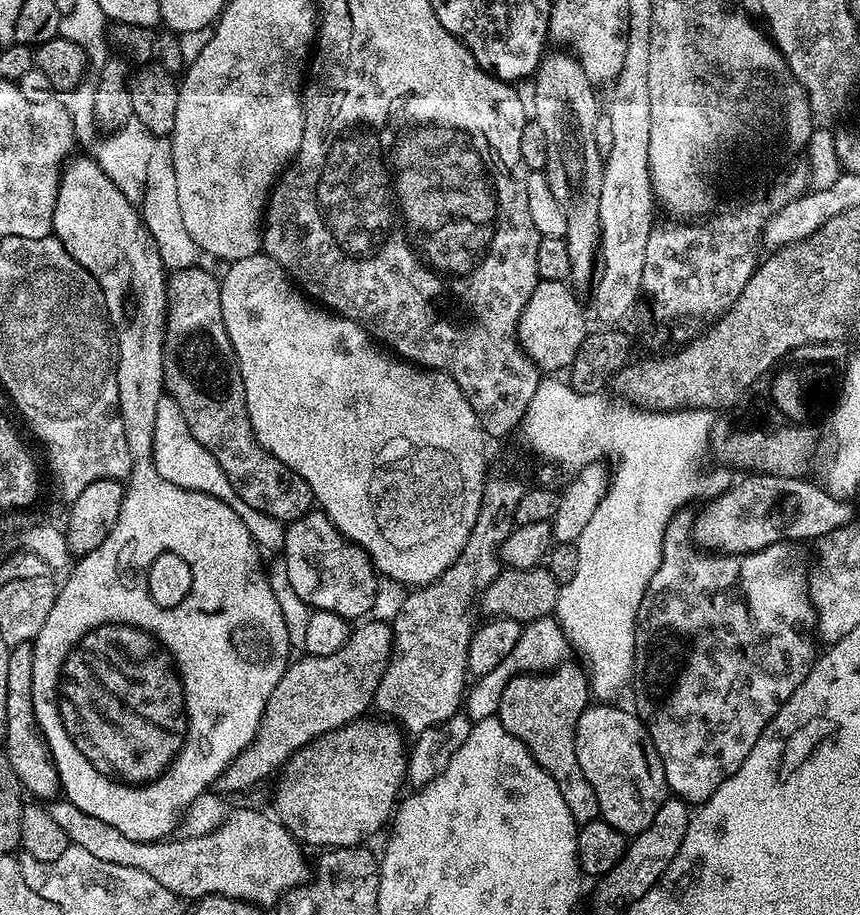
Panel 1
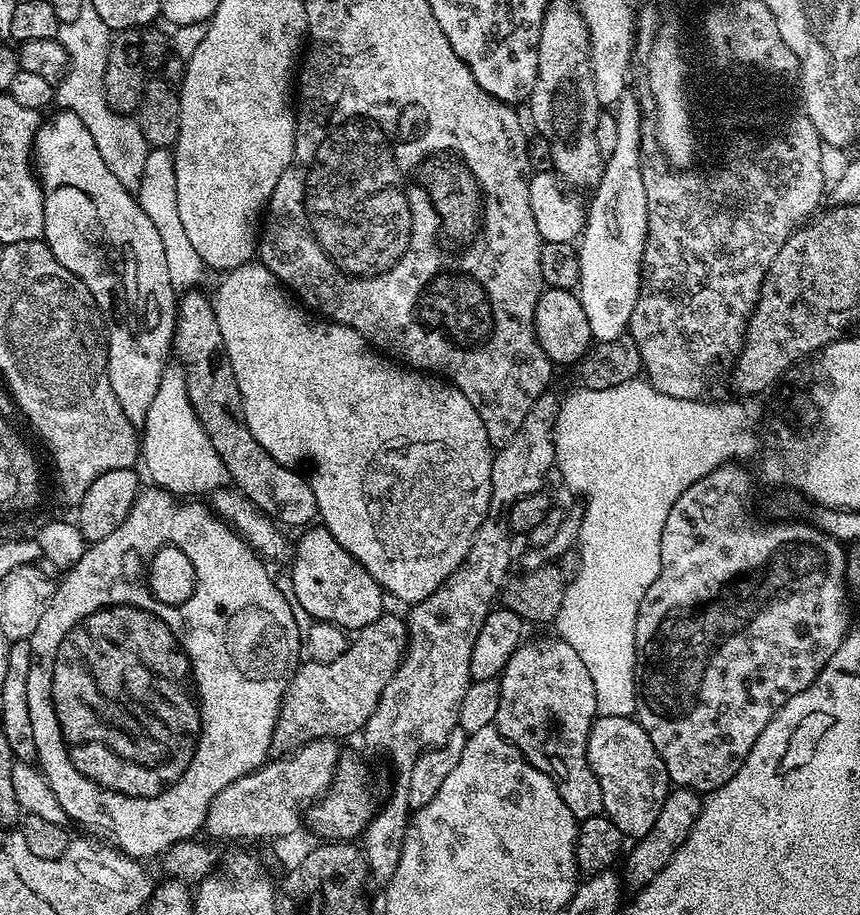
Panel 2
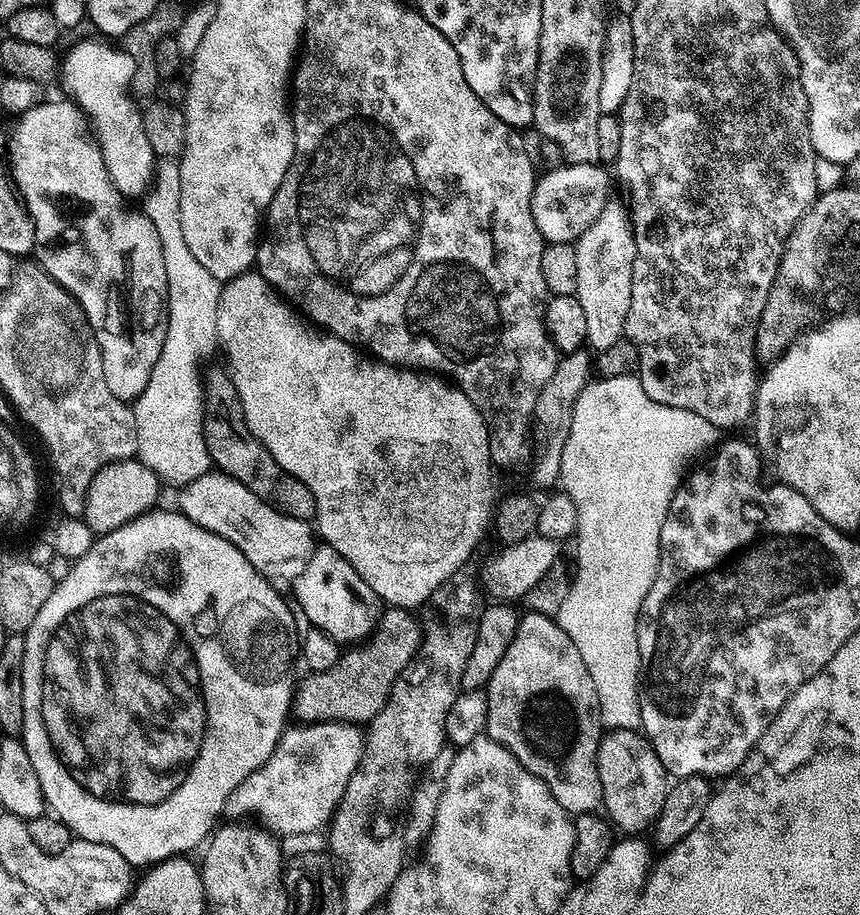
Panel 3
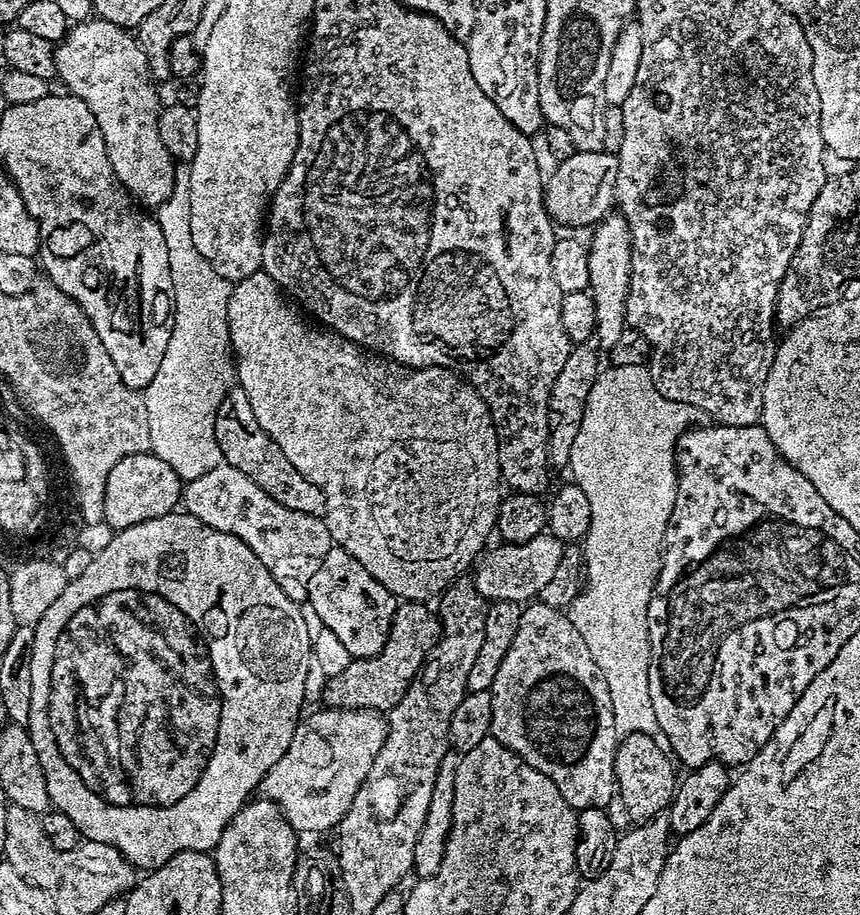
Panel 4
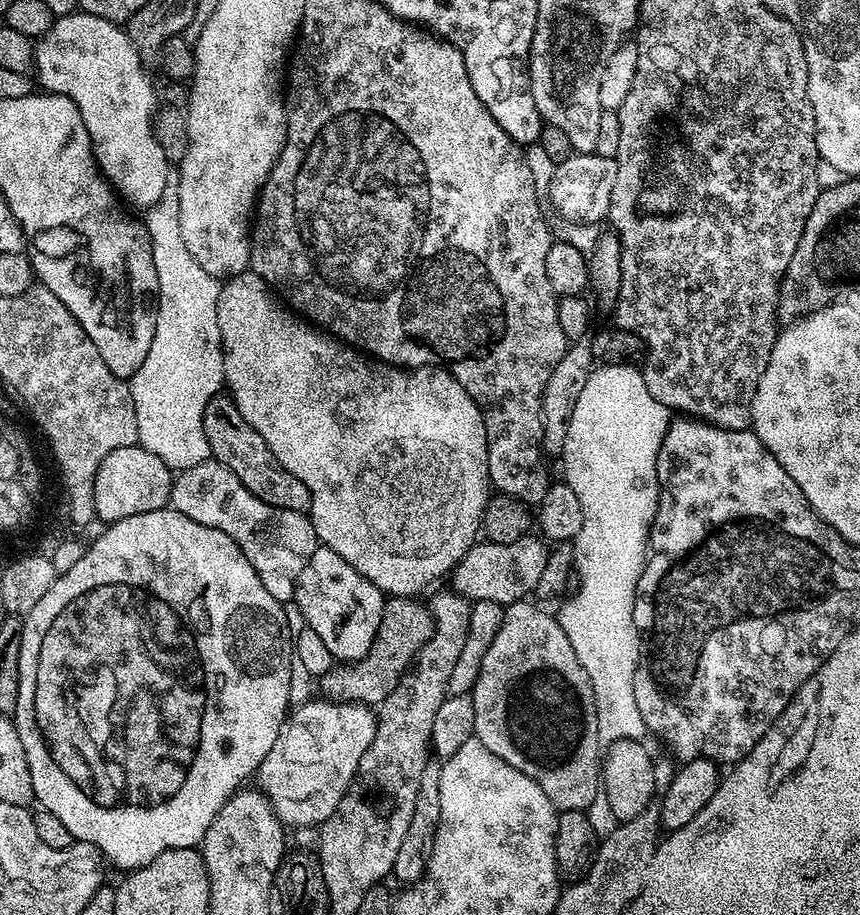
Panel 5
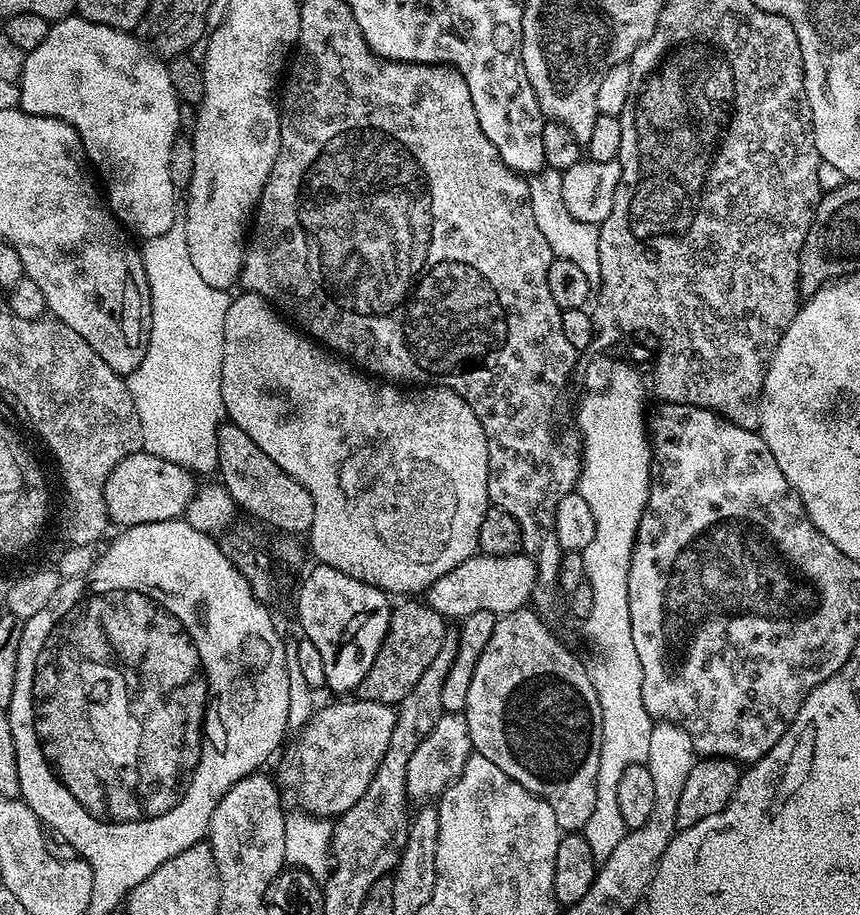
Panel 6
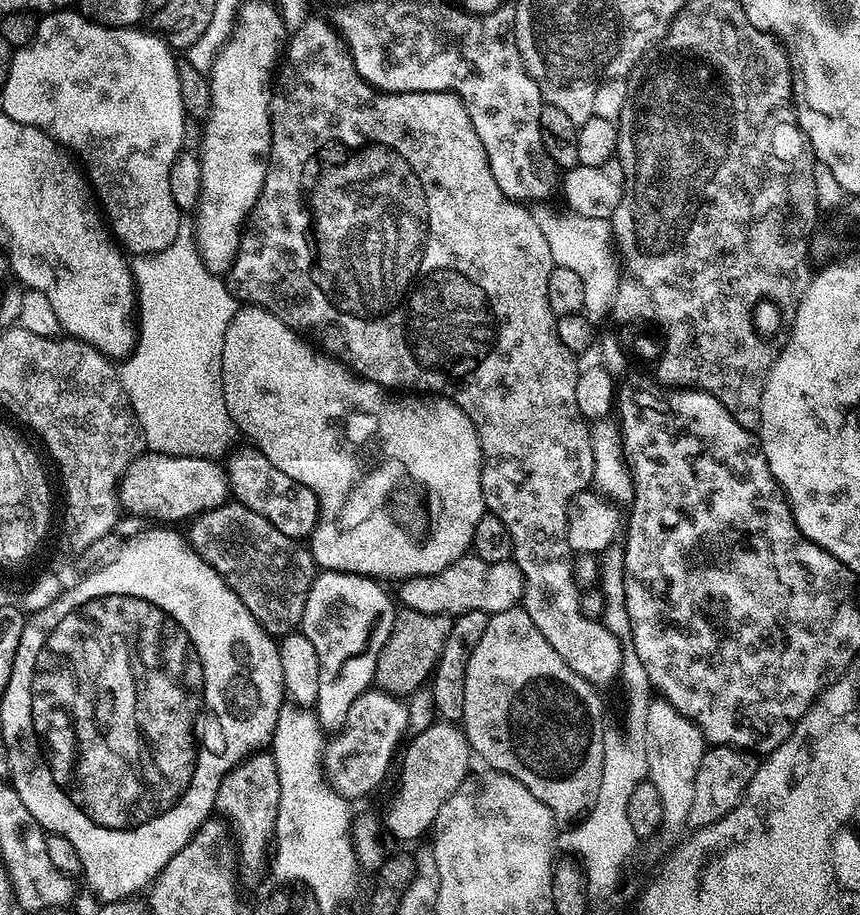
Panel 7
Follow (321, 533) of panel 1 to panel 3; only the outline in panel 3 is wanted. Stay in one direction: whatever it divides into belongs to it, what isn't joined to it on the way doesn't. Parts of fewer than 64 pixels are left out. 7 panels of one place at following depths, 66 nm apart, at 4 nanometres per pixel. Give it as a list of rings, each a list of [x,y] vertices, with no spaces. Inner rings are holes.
[[[327,546],[314,548],[313,556],[296,579],[295,594],[295,603],[300,604],[305,611],[309,625],[319,628],[333,642],[363,641],[371,637],[376,623],[380,621],[382,602],[378,594],[374,594],[374,590],[366,586],[362,574],[358,574],[358,570],[354,570],[354,566],[350,566],[350,562],[346,562],[346,558],[338,554],[338,550]]]

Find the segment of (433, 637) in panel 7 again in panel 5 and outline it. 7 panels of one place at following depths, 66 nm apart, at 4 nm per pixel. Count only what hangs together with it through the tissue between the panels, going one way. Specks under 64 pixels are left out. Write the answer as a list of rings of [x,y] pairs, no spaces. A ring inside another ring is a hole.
[[[393,596],[385,599],[384,617],[378,626],[378,634],[372,649],[360,661],[344,670],[342,666],[333,667],[331,672],[319,677],[318,688],[325,697],[342,704],[366,704],[379,706],[404,679],[436,631],[436,621],[432,618],[429,605],[419,604],[419,599],[410,596]]]

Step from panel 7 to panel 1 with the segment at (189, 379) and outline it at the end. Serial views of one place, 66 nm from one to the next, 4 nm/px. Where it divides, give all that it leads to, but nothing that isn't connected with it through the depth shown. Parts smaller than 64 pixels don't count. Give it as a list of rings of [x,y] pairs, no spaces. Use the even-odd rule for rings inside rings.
[[[155,137],[155,144],[147,162],[145,196],[138,205],[138,211],[144,218],[148,233],[158,246],[158,254],[165,269],[191,268],[199,261],[196,259],[201,259],[199,246],[194,242],[194,238],[190,238],[185,224],[182,223],[182,209],[178,203],[178,178],[174,175],[174,154],[169,137]],[[165,394],[158,402],[158,414],[154,414],[154,430],[152,431],[152,461],[166,478],[166,482],[174,482],[174,486],[182,486],[186,490],[198,490],[202,494],[210,494],[214,498],[224,500],[226,503],[235,505],[237,503],[234,486],[230,486],[230,478],[218,466],[214,454],[190,434],[190,426],[172,397]]]

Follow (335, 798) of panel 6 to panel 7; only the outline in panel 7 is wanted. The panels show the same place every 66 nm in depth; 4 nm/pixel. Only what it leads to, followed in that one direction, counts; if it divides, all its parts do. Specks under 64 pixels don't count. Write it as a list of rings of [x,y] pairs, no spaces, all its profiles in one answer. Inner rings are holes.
[[[369,690],[350,706],[348,717],[336,736],[324,745],[323,773],[327,783],[339,796],[355,802],[359,796],[368,796],[388,776],[392,755],[401,747],[408,730],[408,706],[399,696],[388,692]]]

